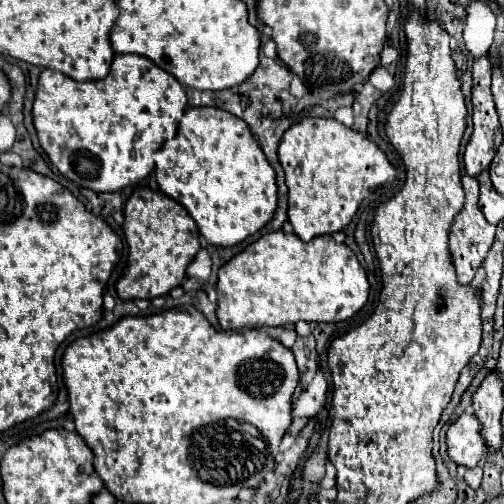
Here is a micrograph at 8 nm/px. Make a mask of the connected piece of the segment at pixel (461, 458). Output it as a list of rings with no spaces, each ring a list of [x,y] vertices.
[[[463,414],[449,426],[447,454],[457,466],[465,466],[465,468],[475,468],[481,462],[481,458],[487,454],[487,448],[483,448],[483,438],[479,436],[479,422],[473,420],[473,414]]]

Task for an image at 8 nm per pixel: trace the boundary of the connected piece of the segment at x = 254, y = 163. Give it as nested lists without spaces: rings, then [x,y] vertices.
[[[189,108],[179,124],[173,140],[167,140],[155,160],[155,178],[161,192],[179,200],[197,222],[203,238],[213,246],[235,246],[247,236],[261,230],[275,214],[277,208],[277,182],[275,170],[267,162],[261,146],[253,138],[243,120],[221,108]]]

